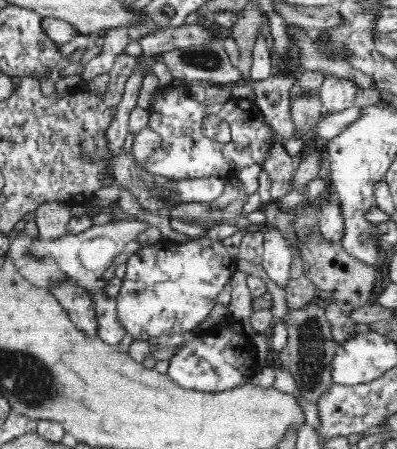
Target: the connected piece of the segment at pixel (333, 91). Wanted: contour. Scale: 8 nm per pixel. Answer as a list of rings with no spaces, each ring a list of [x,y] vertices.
[[[331,74],[323,80],[318,94],[327,113],[333,114],[356,106],[355,101],[361,91],[362,87],[353,81]]]

